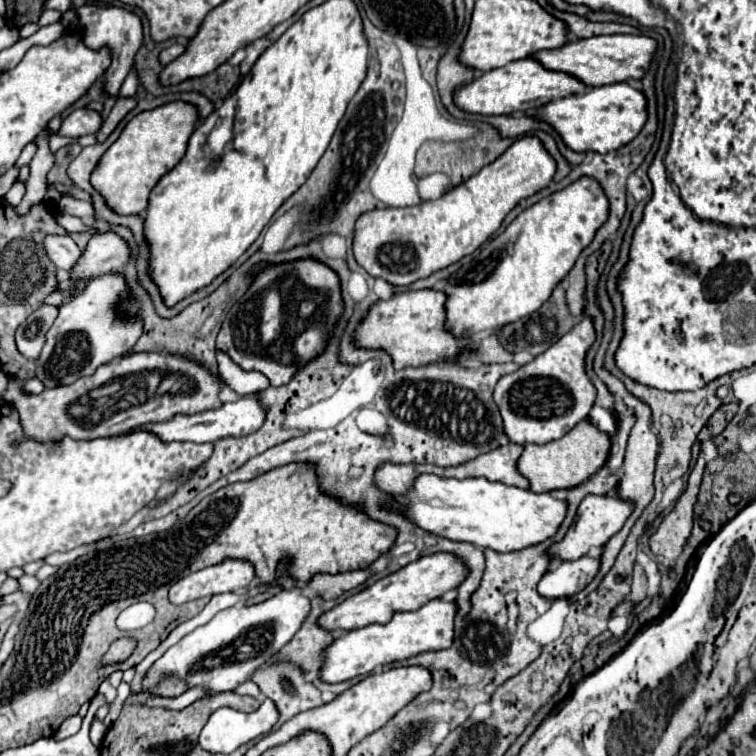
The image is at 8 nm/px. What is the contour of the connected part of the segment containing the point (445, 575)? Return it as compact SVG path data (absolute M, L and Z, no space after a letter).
M454 553L424 555L418 561L402 567L400 571L390 573L384 579L372 583L370 587L358 591L356 595L344 599L340 605L336 605L328 613L324 613L318 619L318 623L320 623L320 627L324 627L328 631L342 631L342 629L352 631L352 629L360 629L360 627L366 627L372 623L388 623L394 613L414 611L414 609L422 607L424 603L442 597L450 589L456 589L466 577L468 577L468 565L464 563L462 557L458 557Z

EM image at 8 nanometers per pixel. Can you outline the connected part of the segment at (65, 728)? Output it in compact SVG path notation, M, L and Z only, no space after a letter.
M72 715L72 717L66 717L66 721L62 721L62 725L58 727L58 731L52 735L56 741L62 741L70 735L74 735L78 729L80 729L80 723L82 723L82 717L80 715Z

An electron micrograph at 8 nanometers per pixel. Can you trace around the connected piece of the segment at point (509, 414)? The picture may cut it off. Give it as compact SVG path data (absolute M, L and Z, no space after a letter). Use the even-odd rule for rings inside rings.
M586 315L578 325L574 325L560 341L556 341L548 351L534 357L518 371L504 375L496 389L494 401L504 419L504 431L512 443L548 443L564 437L574 429L576 423L588 417L596 387L586 373L586 353L596 341L594 319ZM544 383L548 383L548 393L544 397Z

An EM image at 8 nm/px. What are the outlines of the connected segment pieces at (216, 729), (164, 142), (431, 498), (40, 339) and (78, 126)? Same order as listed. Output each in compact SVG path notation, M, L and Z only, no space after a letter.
M264 699L262 705L254 711L254 713L242 713L242 711L236 711L236 709L230 709L230 707L222 707L222 709L216 709L208 723L204 725L202 733L200 733L200 745L202 749L210 751L210 753L232 753L236 751L240 745L252 741L252 739L258 739L258 737L264 737L266 733L270 733L270 729L276 725L278 721L278 709L274 705L274 701L270 699Z
M170 101L156 109L138 113L100 159L96 171L92 173L92 185L106 197L108 205L116 213L130 215L146 211L150 191L160 181L160 177L184 157L196 123L198 107L184 101Z
M420 475L414 481L412 491L398 503L406 517L434 535L452 541L466 541L500 553L522 551L554 537L568 511L566 499L556 499L550 493L534 493L530 489L490 483L482 477L458 481L440 479L436 475Z
M42 305L18 327L16 345L24 357L34 361L38 359L38 353L42 351L42 345L46 343L46 333L50 325L54 323L54 317L58 317L58 307Z
M76 109L72 111L60 127L60 135L66 137L80 137L80 135L96 135L102 127L102 117L98 111L92 109Z

